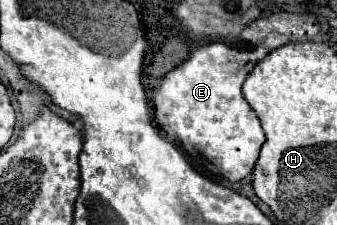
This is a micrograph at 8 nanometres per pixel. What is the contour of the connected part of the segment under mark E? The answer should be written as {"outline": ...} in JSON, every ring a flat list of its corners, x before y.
{"outline":[[223,42,207,44,191,54,187,62,167,72,161,84,161,98,167,102,167,120,183,150,211,174,239,182,253,172,259,150,265,144,261,122,241,94,249,72,269,54,267,46,237,50]]}

